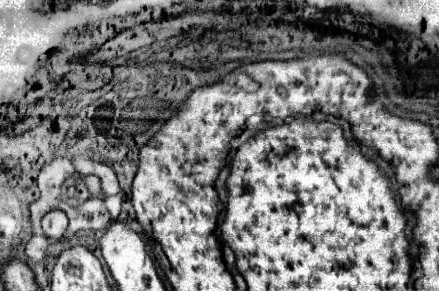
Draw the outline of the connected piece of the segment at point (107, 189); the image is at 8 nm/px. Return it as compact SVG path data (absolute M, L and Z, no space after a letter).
M97 162L97 176L101 178L101 188L103 188L103 194L105 194L105 196L117 194L117 192L119 192L117 176L115 176L115 172L113 172L107 164Z

